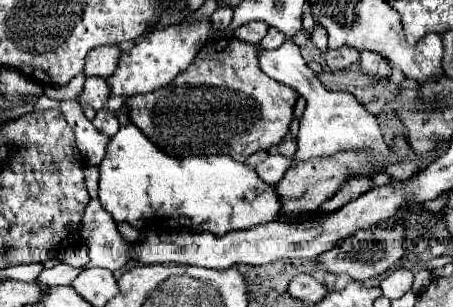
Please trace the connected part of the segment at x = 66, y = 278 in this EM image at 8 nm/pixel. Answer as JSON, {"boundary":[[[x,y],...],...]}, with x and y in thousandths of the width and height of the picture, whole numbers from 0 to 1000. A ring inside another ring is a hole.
{"boundary":[[[128,860],[124,873],[97,879],[93,912],[106,919],[106,925],[159,925],[168,893],[177,893],[177,886],[181,886],[181,873],[159,873],[150,860]]]}

